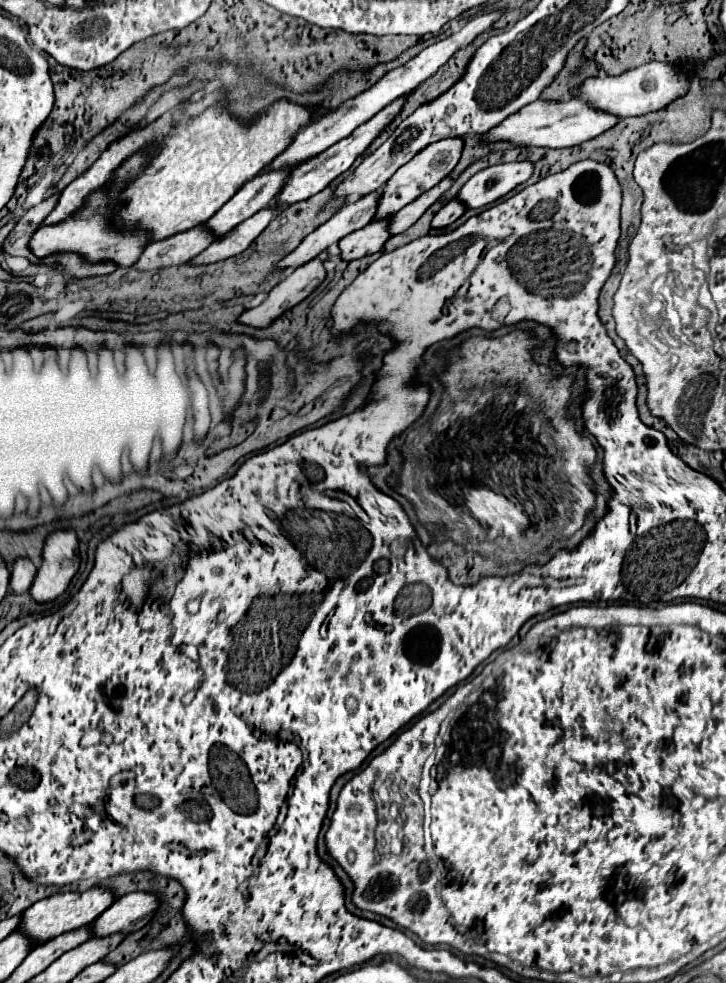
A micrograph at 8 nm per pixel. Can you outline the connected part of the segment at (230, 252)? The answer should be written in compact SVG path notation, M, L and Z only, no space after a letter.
M264 208L260 212L256 212L254 216L250 216L248 220L240 222L236 228L232 228L228 234L224 234L222 238L214 240L204 252L200 252L200 256L192 258L192 266L206 266L212 262L220 262L226 258L232 258L240 252L244 252L254 238L268 226L268 222L272 220L276 208Z

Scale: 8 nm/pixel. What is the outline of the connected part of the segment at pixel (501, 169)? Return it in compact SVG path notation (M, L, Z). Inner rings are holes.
M510 162L496 164L474 174L458 192L458 200L466 206L466 210L484 208L512 192L518 184L526 182L532 176L530 162Z

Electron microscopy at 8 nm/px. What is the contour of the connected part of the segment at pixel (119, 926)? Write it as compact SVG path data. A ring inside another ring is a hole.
M130 892L118 898L104 910L90 926L94 936L108 936L110 932L132 934L146 926L158 910L158 896L152 892Z

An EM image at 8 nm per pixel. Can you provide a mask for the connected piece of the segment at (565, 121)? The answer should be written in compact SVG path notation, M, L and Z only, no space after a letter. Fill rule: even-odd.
M572 98L568 102L536 100L536 102L528 104L528 108L522 108L520 112L508 116L508 120L504 120L504 124L498 124L490 132L486 132L484 140L486 142L508 140L508 142L516 142L516 144L522 144L522 146L570 148L570 146L578 146L582 142L588 142L588 140L604 134L606 130L610 130L618 122L620 122L618 116L594 108L584 98Z

